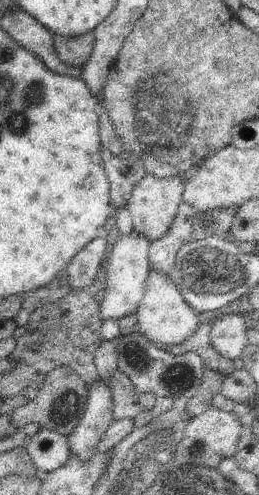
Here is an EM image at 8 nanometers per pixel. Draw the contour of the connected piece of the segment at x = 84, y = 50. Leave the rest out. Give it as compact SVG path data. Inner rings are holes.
M93 32L76 38L54 34L54 49L58 53L59 59L68 66L81 70L89 61L93 48Z

